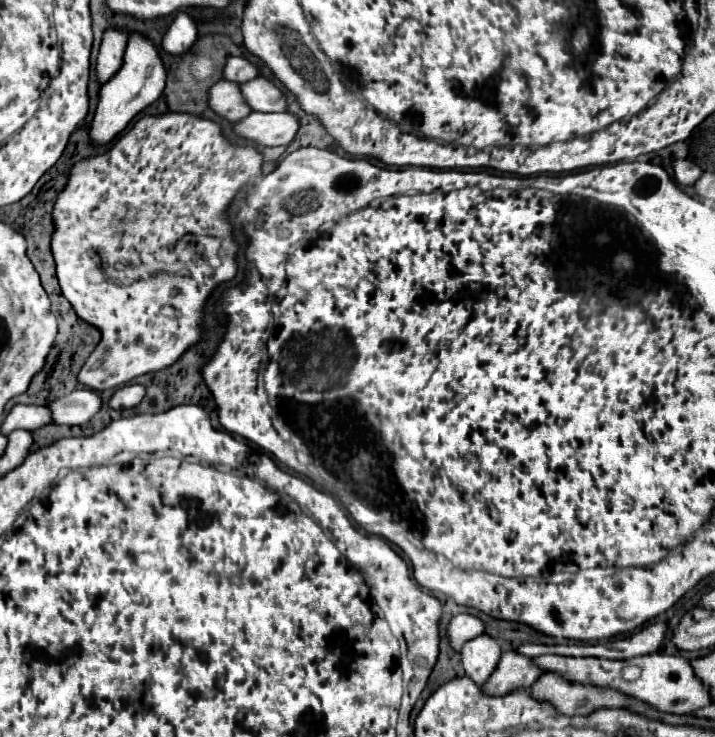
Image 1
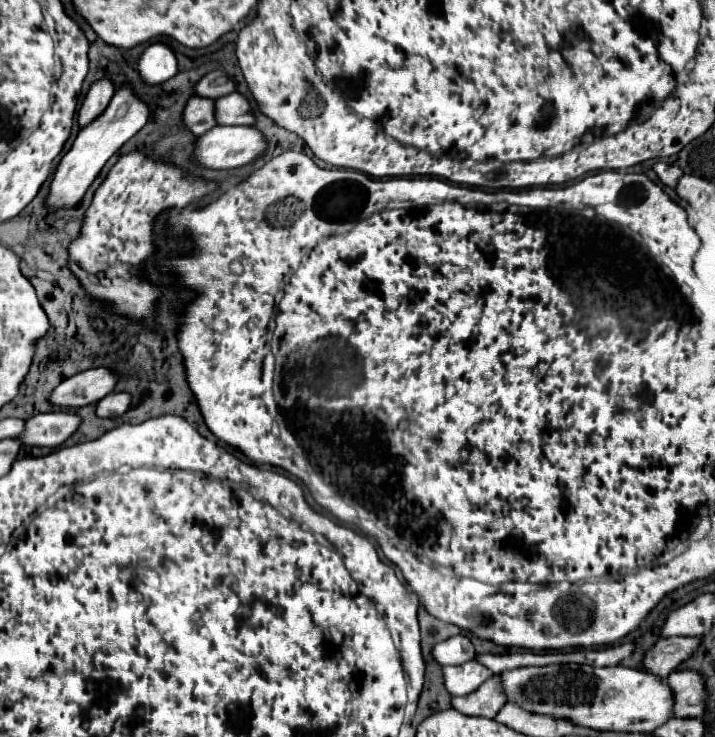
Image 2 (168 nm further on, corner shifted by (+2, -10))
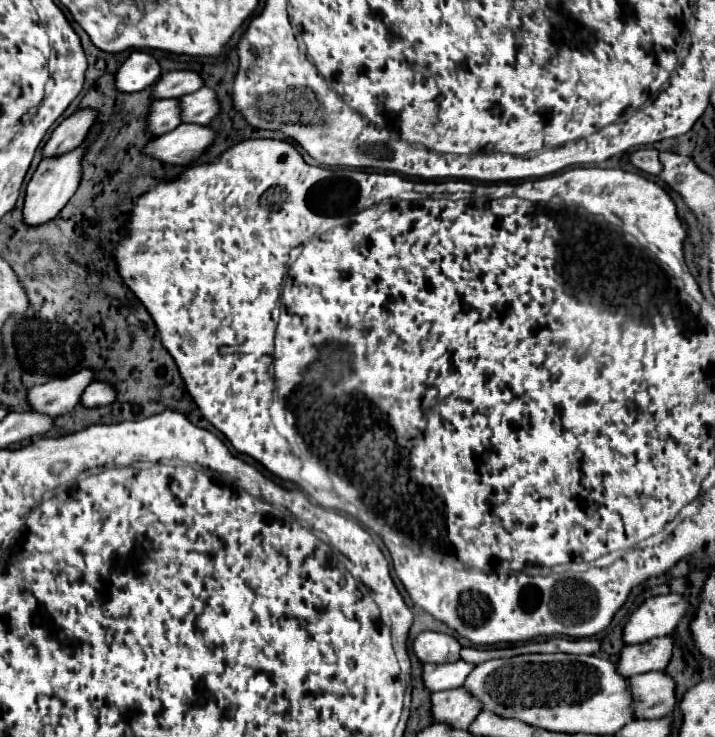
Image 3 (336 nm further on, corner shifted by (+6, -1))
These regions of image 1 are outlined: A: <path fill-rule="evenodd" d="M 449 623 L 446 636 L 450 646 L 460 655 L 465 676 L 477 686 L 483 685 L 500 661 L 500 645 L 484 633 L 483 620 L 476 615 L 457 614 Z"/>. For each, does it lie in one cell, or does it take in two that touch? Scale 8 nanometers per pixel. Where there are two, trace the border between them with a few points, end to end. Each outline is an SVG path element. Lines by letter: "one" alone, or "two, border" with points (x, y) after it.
A: two, border (483, 633), (466, 641), (458, 650), (459, 652)

